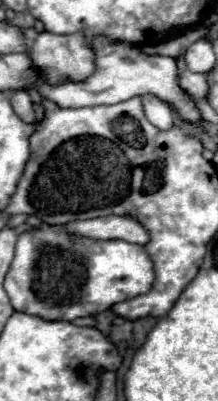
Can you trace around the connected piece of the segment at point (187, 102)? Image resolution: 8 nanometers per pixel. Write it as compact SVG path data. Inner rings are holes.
M102 36L94 38L92 46L96 52L96 72L86 82L80 82L80 84L64 82L54 88L40 84L42 96L46 96L48 100L56 102L62 108L82 108L82 106L96 106L96 104L118 104L134 96L154 94L156 98L162 98L162 102L170 104L184 122L190 122L190 124L202 122L202 114L198 106L190 100L186 90L178 86L178 66L174 58L146 56L146 54L140 54L140 48L134 44L108 42Z

